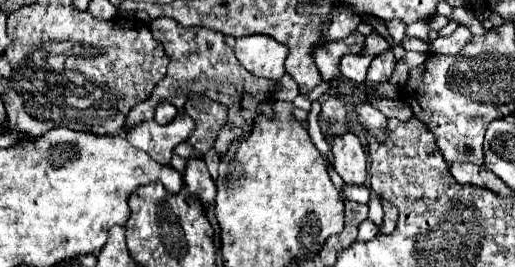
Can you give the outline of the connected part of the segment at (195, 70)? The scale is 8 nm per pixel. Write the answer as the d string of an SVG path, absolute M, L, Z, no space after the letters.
M156 18L150 22L150 30L152 30L152 36L158 42L162 42L166 56L170 58L168 74L164 76L164 80L158 82L150 100L144 100L142 104L138 104L130 110L124 132L134 128L134 124L140 124L142 120L152 120L156 104L162 100L170 100L178 110L182 110L182 106L186 104L190 94L202 94L202 96L206 94L208 98L218 100L228 106L228 124L220 130L216 146L214 146L214 150L220 156L224 156L224 152L230 148L230 144L234 140L244 138L250 132L254 118L256 118L256 108L260 104L260 98L268 100L278 86L270 80L262 80L262 78L252 76L250 72L246 72L238 64L234 50L226 46L224 36L210 28L182 28L176 20Z

